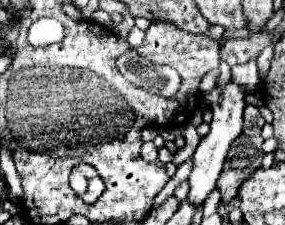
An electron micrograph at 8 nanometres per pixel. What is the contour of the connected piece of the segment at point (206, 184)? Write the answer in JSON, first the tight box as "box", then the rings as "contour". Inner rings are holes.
{"box":[188,82,244,208],"contour":[[[228,82],[224,86],[216,86],[210,92],[204,92],[204,100],[210,104],[210,110],[214,114],[212,122],[210,122],[210,132],[200,140],[194,156],[192,156],[192,172],[188,178],[190,184],[190,192],[188,192],[188,202],[194,208],[202,208],[204,200],[210,196],[212,188],[216,188],[216,180],[222,172],[226,154],[232,146],[232,142],[242,134],[242,112],[244,112],[244,92],[240,86],[236,86],[234,82]]]}

